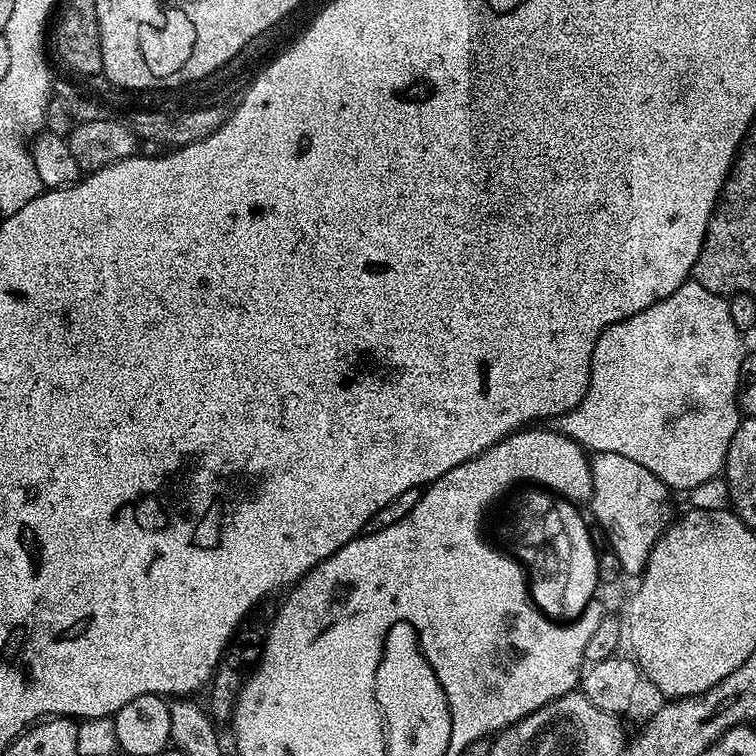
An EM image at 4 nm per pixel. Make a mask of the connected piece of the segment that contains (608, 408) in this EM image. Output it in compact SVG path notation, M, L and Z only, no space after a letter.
M690 278L662 302L658 302L622 322L614 322L614 326L610 326L600 335L594 346L590 386L586 390L582 402L578 402L578 406L574 410L570 410L564 416L555 417L555 427L563 436L570 437L589 453L623 454L626 458L638 462L638 466L646 466L646 470L650 470L650 474L654 474L654 478L661 480L669 490L677 490L676 488L690 490L694 486L702 486L702 482L710 482L723 473L726 450L730 450L730 438L734 438L734 430L738 430L742 419L740 403L737 402L736 396L740 393L740 371L746 355L744 340L745 337L738 330L738 326L734 326L734 318L730 318L728 300L718 294L710 294L710 290L706 290L706 286L702 286L697 280Z

